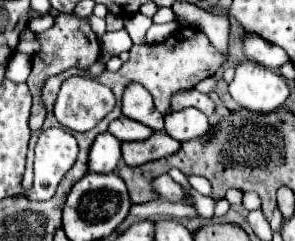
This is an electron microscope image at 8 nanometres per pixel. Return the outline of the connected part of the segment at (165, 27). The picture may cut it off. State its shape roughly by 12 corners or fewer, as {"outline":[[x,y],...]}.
{"outline":[[152,24],[146,34],[148,44],[158,44],[166,40],[180,26],[170,24]]}

